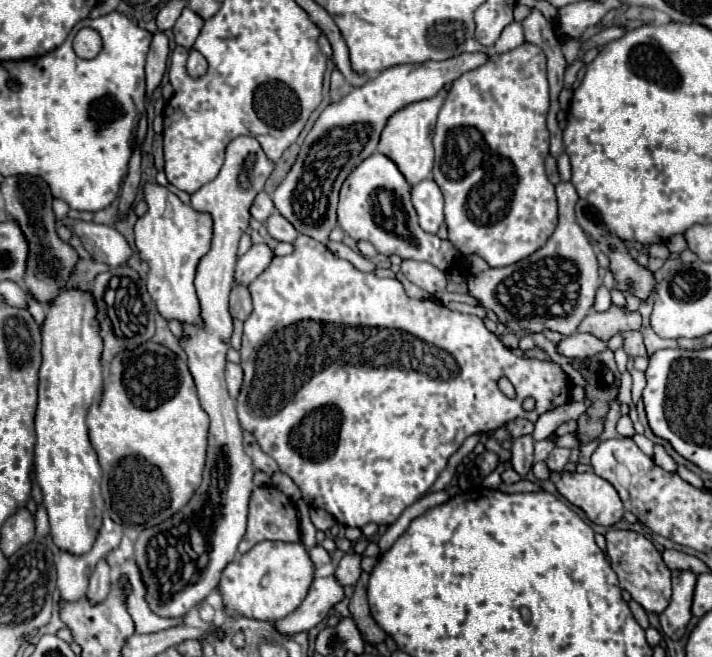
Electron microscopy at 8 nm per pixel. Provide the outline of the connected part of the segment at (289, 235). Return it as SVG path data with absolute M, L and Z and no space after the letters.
M278 212L266 220L266 228L268 228L268 234L278 242L294 242L298 238L298 230Z

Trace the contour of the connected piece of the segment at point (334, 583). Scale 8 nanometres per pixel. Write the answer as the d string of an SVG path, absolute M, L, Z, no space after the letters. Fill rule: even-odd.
M334 574L316 578L306 600L290 616L278 620L276 630L280 630L282 634L296 634L302 630L308 632L310 628L320 624L328 616L330 608L334 608L340 600L344 600L344 590Z

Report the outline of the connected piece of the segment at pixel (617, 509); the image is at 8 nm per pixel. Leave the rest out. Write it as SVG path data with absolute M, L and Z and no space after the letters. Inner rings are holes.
M550 472L550 482L570 504L584 510L594 524L612 526L624 514L614 486L594 472Z

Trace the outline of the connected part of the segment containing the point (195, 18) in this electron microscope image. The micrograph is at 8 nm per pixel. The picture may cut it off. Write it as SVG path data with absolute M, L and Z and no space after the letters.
M184 8L182 16L178 18L178 22L172 28L176 44L184 46L184 48L192 48L202 30L202 24L204 24L204 20L196 12L192 12L190 8Z

